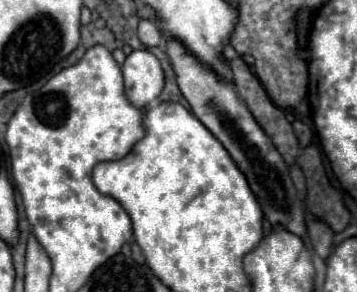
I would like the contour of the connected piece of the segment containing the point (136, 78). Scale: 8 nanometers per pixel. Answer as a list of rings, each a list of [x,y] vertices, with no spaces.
[[[133,51],[123,63],[125,93],[135,107],[151,105],[163,89],[163,69],[159,59],[147,51]]]

